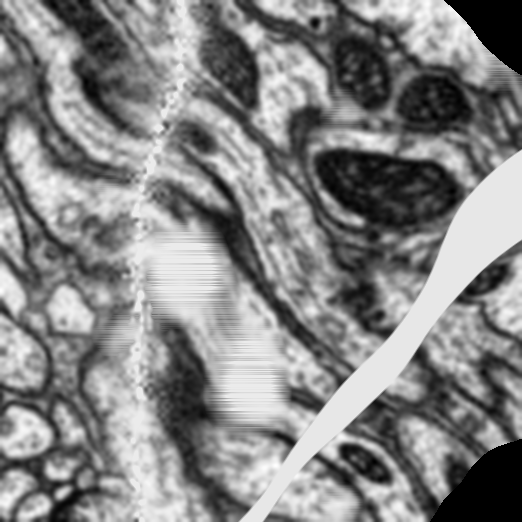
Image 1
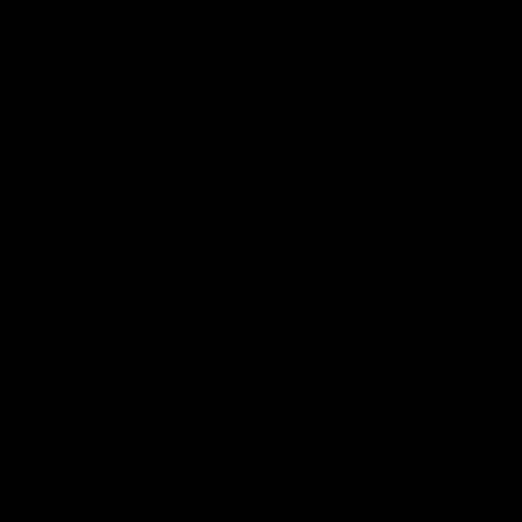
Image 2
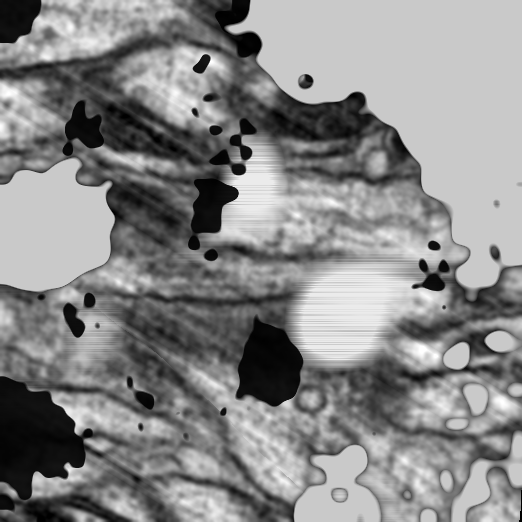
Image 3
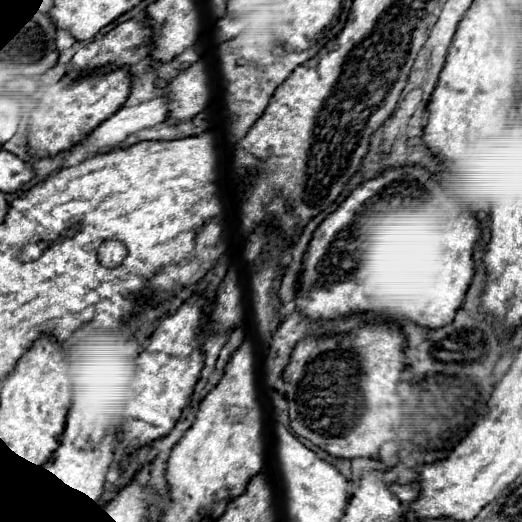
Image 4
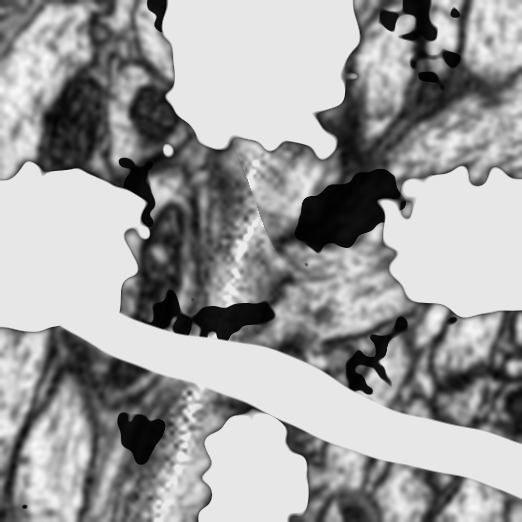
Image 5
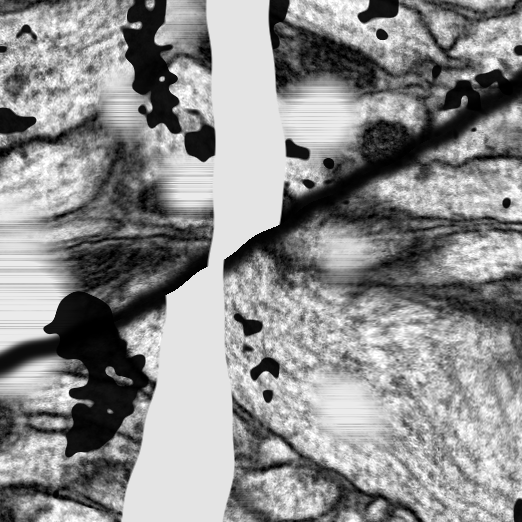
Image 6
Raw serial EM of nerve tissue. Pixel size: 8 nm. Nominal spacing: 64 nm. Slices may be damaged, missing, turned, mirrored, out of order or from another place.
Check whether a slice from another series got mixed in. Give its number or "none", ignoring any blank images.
none

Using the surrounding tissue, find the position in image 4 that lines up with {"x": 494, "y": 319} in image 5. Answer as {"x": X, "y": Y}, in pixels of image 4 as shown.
{"x": 33, "y": 129}

